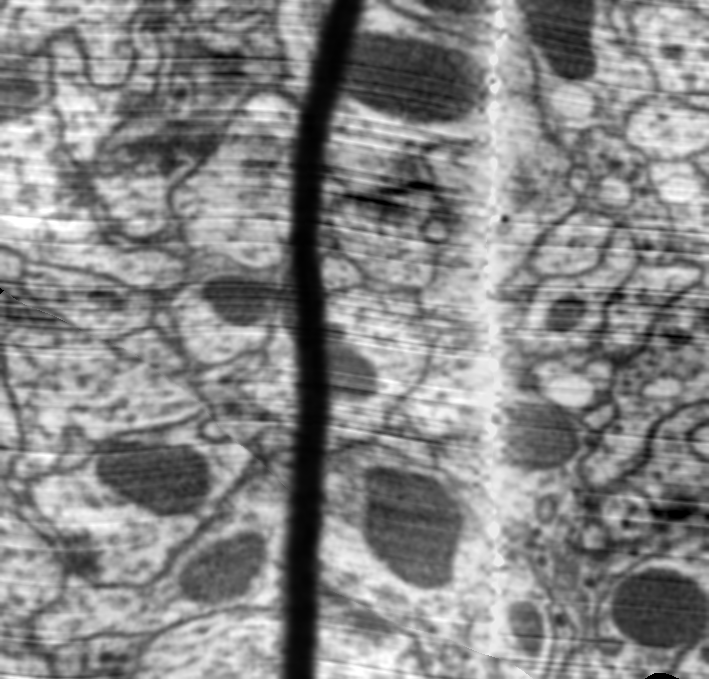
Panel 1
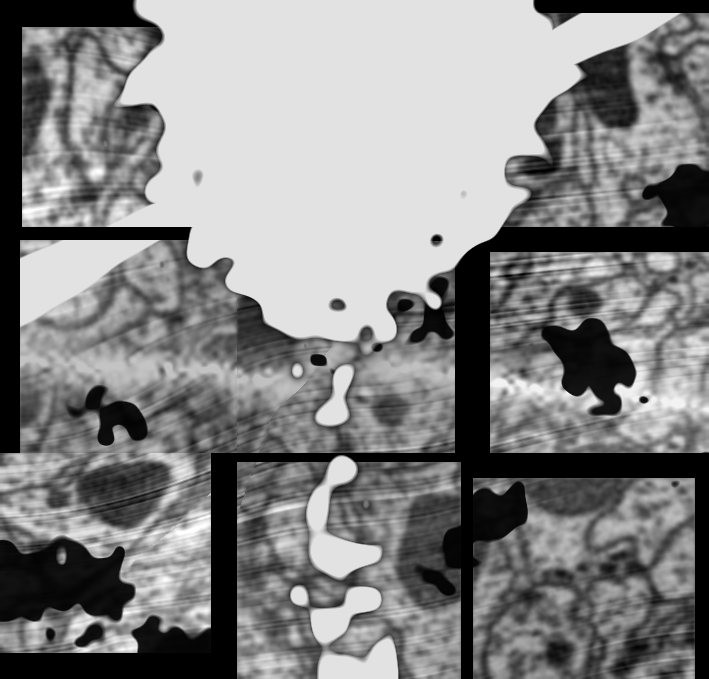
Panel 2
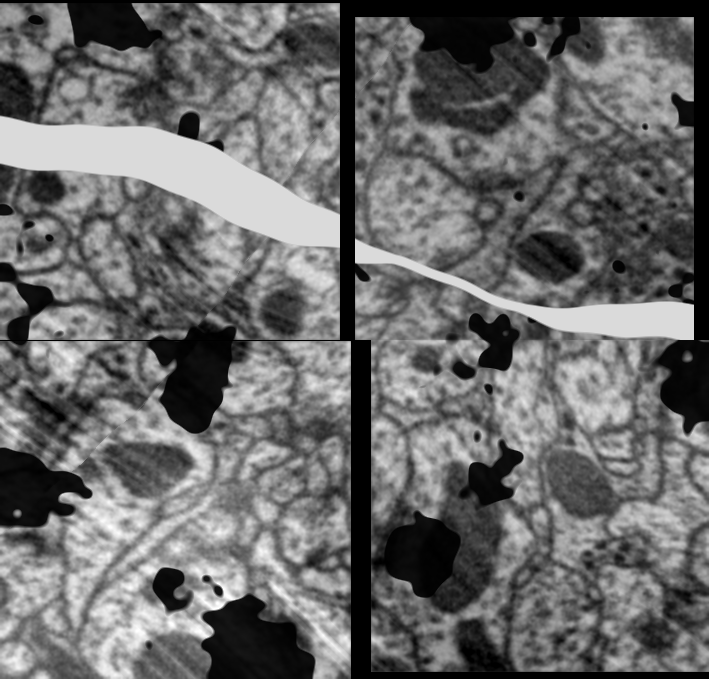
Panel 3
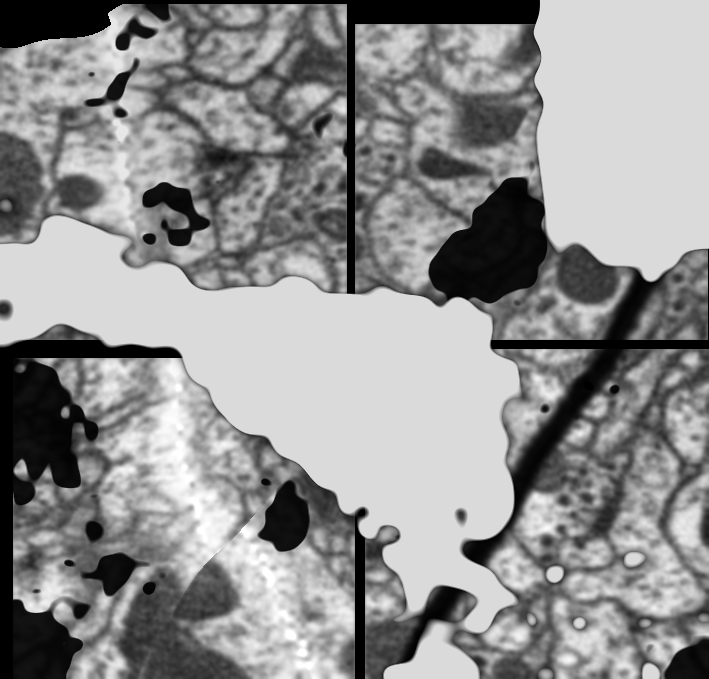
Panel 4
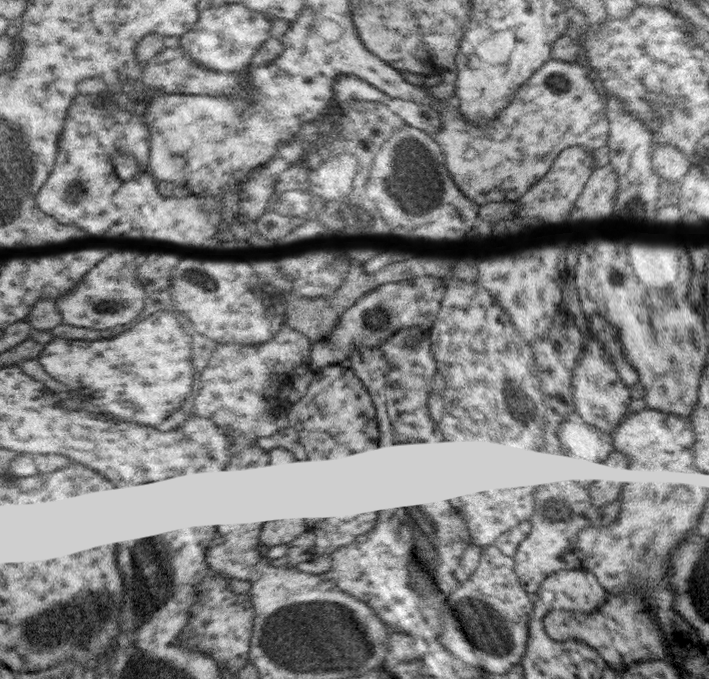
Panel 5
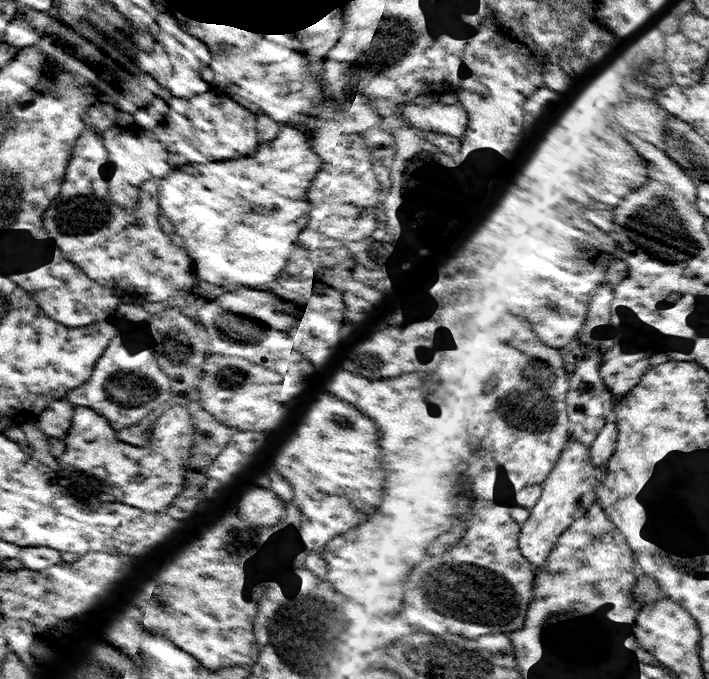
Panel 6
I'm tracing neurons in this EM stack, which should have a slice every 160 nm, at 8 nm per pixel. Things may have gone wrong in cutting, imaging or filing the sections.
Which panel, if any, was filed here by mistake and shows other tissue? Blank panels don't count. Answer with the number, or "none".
none

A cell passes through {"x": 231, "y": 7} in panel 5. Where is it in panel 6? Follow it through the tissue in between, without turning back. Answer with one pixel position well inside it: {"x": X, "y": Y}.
{"x": 220, "y": 127}

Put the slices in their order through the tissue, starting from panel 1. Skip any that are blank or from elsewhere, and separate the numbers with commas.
1, 2, 3, 4, 5, 6

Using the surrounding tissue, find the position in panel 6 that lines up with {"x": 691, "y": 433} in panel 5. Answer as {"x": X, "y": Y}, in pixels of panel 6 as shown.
{"x": 702, "y": 384}

